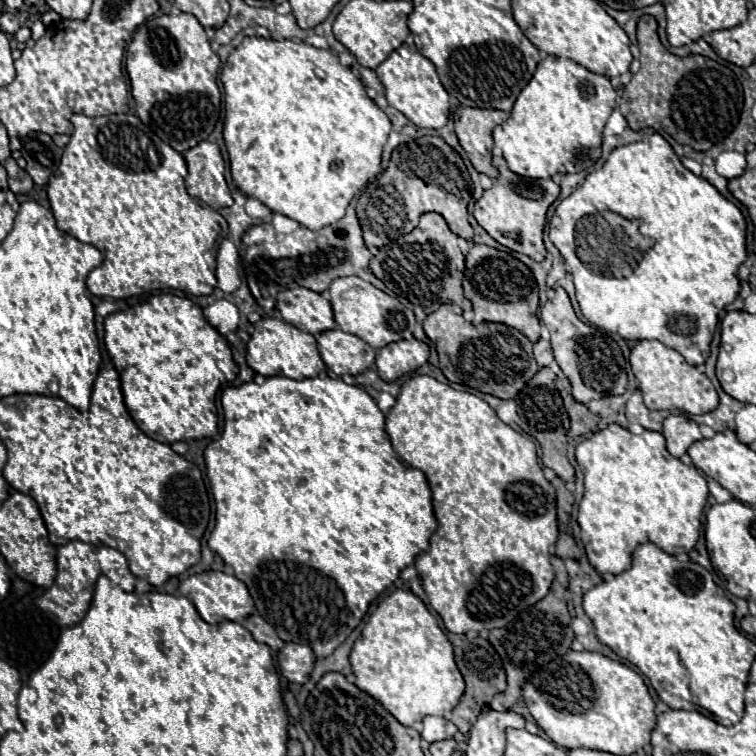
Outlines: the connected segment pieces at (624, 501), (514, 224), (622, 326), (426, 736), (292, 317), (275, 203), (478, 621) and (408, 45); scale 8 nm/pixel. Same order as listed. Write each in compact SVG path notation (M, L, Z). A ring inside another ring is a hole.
M612 423L576 447L576 461L584 473L584 497L578 507L578 525L588 561L598 573L618 575L628 571L632 553L642 543L654 543L670 555L690 553L694 549L700 535L700 517L708 499L708 483L694 465L684 465L668 453L662 433L644 431L634 435Z
M496 151L492 165L500 171L500 177L496 179L494 187L484 191L482 199L474 207L474 219L478 225L500 245L508 247L510 251L524 253L534 261L544 261L546 247L542 241L544 225L546 225L546 213L550 205L558 199L560 187L552 179L526 179L516 173L512 173L504 161L504 157Z
M654 133L646 141L616 147L608 161L592 171L586 181L556 207L548 225L548 237L562 253L574 277L582 315L594 327L624 339L658 339L678 351L690 365L702 365L708 359L720 311L730 305L740 291L738 267L746 261L746 219L712 183L688 171L662 135ZM610 213L628 221L642 221L638 227L640 241L628 247L628 239L632 241L630 235L612 235L612 225L608 223Z
M426 717L424 719L424 729L422 729L422 739L428 743L436 743L442 739L453 738L458 733L454 724L444 717Z
M306 287L280 291L276 309L282 313L284 321L312 335L338 327L334 321L330 301L324 299L320 293L314 293Z
M275 9L272 11L272 25L265 27L269 30L271 37L275 39L282 39L282 41L274 41L274 39L260 39L260 37L247 37L247 36L261 36L255 33L255 25L250 27L240 27L236 19L232 19L229 16L229 21L226 21L222 27L223 31L232 36L230 44L235 46L234 53L228 57L224 69L222 69L222 75L220 75L220 81L224 85L224 99L226 99L226 119L224 119L224 141L226 141L226 149L228 149L228 157L230 157L230 173L232 173L232 179L234 183L238 185L238 189L242 193L246 193L248 197L254 197L258 201L262 201L268 209L272 209L274 213L282 213L294 221L298 221L300 225L312 229L312 231L318 231L320 227L326 227L326 225L332 225L334 221L340 221L344 215L346 215L346 207L350 205L350 201L354 199L356 193L365 188L368 183L374 181L378 176L378 173L382 171L382 149L384 149L384 143L390 135L390 129L392 129L392 123L390 119L386 117L386 113L366 95L364 91L364 85L360 79L354 77L354 73L340 65L338 59L336 59L336 53L334 51L328 51L328 49L316 49L308 43L302 43L302 41L292 41L292 39L286 39L282 37L280 33L280 21L286 19L288 15L278 14Z
M428 375L410 377L402 385L396 405L386 415L386 433L400 459L424 471L432 489L438 529L430 537L428 551L416 557L416 571L446 630L466 634L506 627L516 615L544 599L554 581L550 547L558 541L558 517L556 493L542 473L534 443L502 423L480 397L456 391Z
M406 41L402 47L390 53L390 57L376 67L376 73L386 89L386 99L392 107L404 113L414 125L422 129L440 129L448 123L450 97L442 87L434 65L416 51L414 41Z

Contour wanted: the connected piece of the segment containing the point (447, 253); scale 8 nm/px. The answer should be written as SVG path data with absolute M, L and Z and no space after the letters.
M424 213L420 225L412 233L380 247L370 261L370 269L394 295L404 297L414 305L436 307L454 303L462 311L472 309L472 303L462 293L464 255L458 249L458 237L438 213Z

